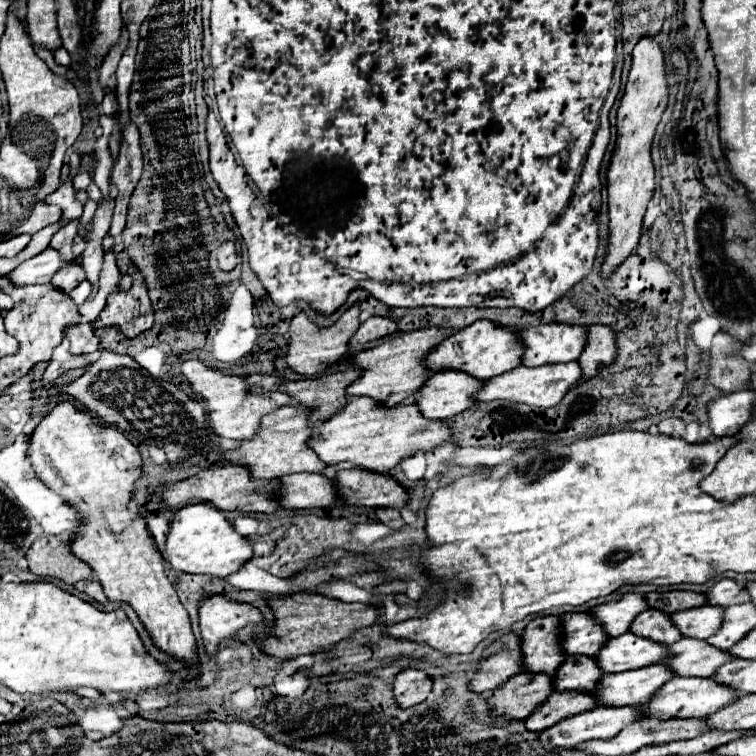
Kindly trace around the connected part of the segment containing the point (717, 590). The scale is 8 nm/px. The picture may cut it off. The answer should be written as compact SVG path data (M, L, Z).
M734 579L718 581L706 595L708 595L708 603L722 605L722 607L730 607L730 605L738 605L738 603L748 603L750 601L748 589L744 585L738 585Z

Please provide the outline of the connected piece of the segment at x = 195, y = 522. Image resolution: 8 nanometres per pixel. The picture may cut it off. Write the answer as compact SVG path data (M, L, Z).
M192 503L178 509L166 533L166 561L184 573L200 573L212 577L228 577L252 557L252 549L242 535L228 523L226 515L206 503Z

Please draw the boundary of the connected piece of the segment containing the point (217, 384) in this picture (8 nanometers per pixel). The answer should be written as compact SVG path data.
M196 359L186 361L182 365L182 373L190 381L194 393L200 395L200 399L206 399L210 425L216 431L216 435L226 437L226 439L236 439L236 441L252 439L258 433L260 419L264 415L292 403L292 397L286 393L260 393L260 395L256 393L254 395L248 391L250 385L244 375L226 375L224 371L206 367L202 361L196 361Z

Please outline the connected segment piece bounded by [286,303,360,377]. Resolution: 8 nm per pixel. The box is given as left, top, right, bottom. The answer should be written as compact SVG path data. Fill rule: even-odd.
M354 303L350 309L346 309L340 315L340 319L330 327L318 327L306 317L304 311L300 311L290 323L290 343L288 343L288 355L286 355L290 369L306 377L322 375L322 371L328 365L340 361L346 355L348 341L358 331L358 327L360 327L360 303Z

